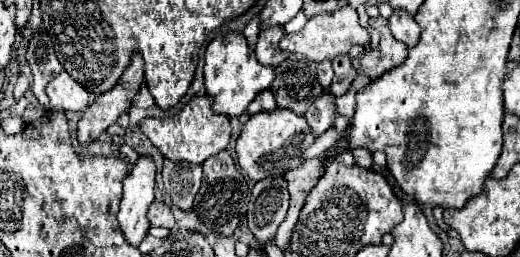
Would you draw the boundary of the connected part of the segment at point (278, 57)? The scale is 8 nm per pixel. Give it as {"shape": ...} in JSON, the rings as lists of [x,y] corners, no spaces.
{"shape":[[[267,28],[265,32],[259,34],[257,48],[255,48],[255,56],[257,56],[259,64],[277,68],[289,56],[287,52],[283,52],[279,48],[281,38],[283,38],[283,28]]]}

